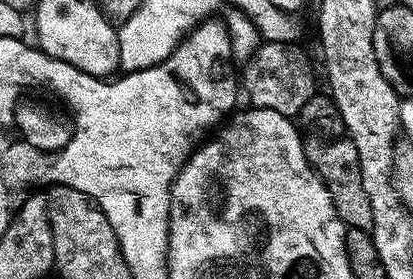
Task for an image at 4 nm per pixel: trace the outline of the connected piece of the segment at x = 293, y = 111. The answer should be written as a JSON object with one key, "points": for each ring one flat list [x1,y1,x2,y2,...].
{"points":[[264,42,252,51,251,58,243,63,244,74,242,70,242,90,253,107,258,110,273,110,279,114,289,116,299,115,300,110,310,100,310,96,317,93,316,78,312,75,312,66,308,63,308,58,299,50,299,45,289,44,287,42]]}

